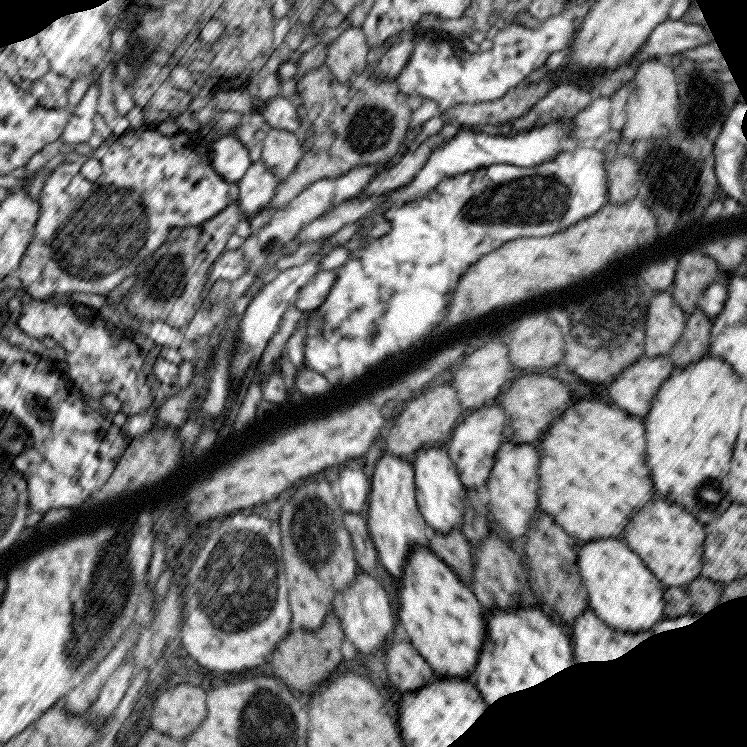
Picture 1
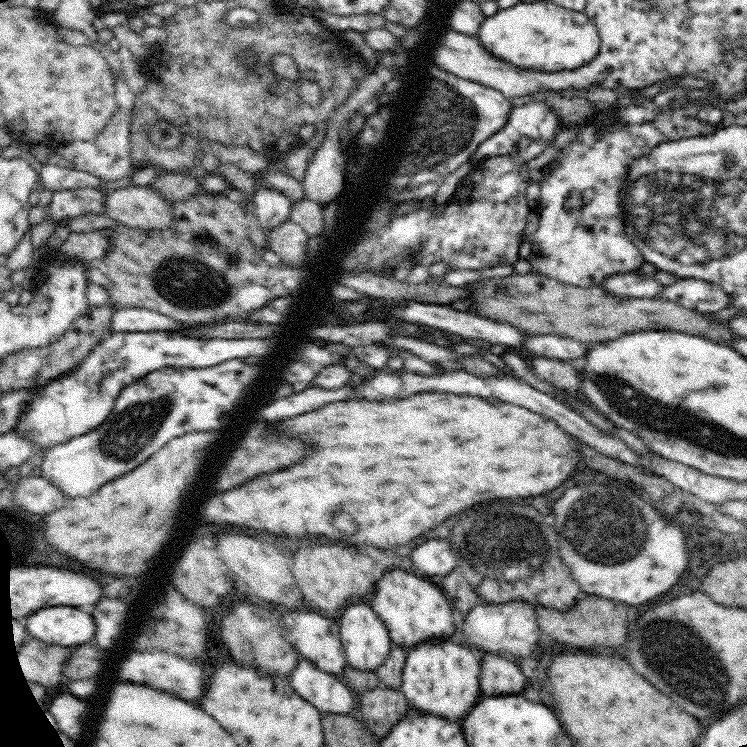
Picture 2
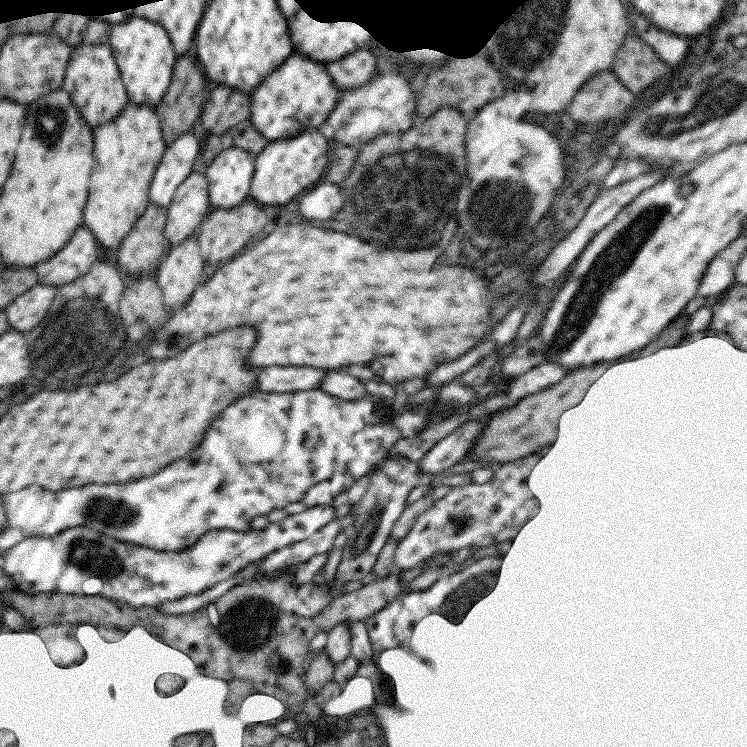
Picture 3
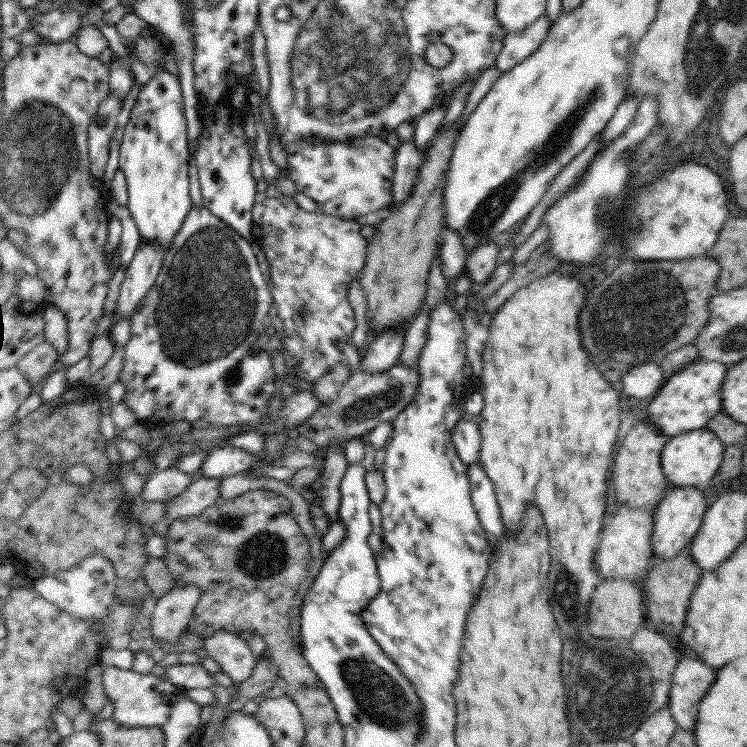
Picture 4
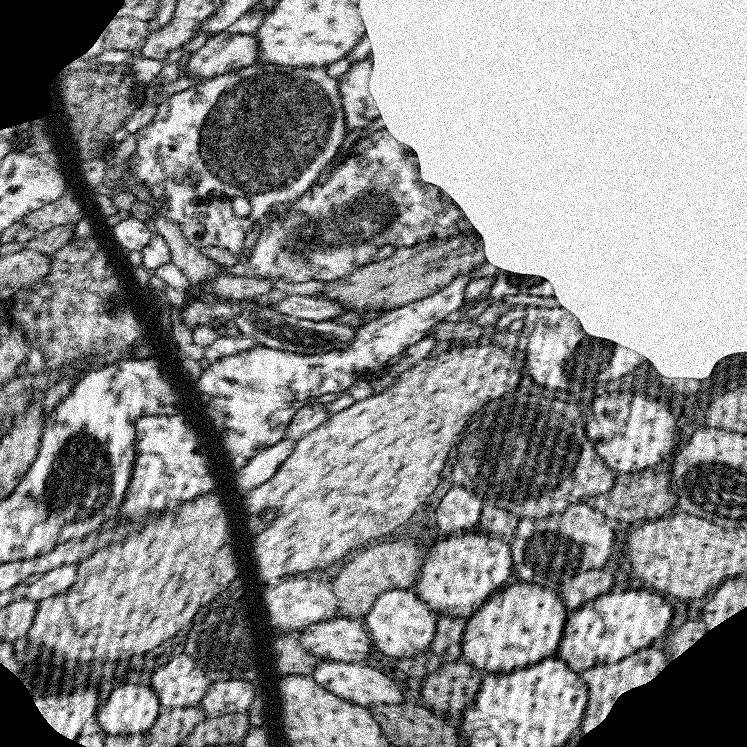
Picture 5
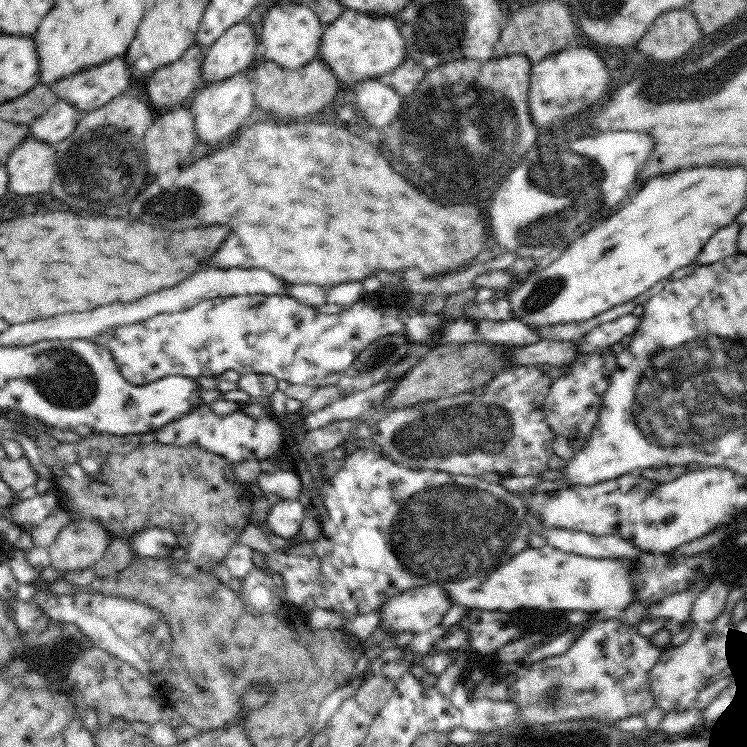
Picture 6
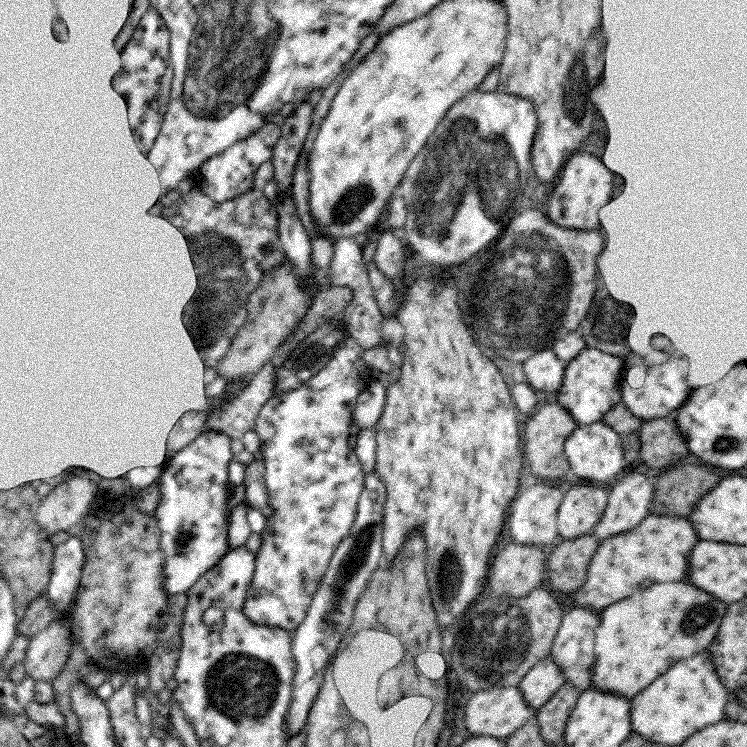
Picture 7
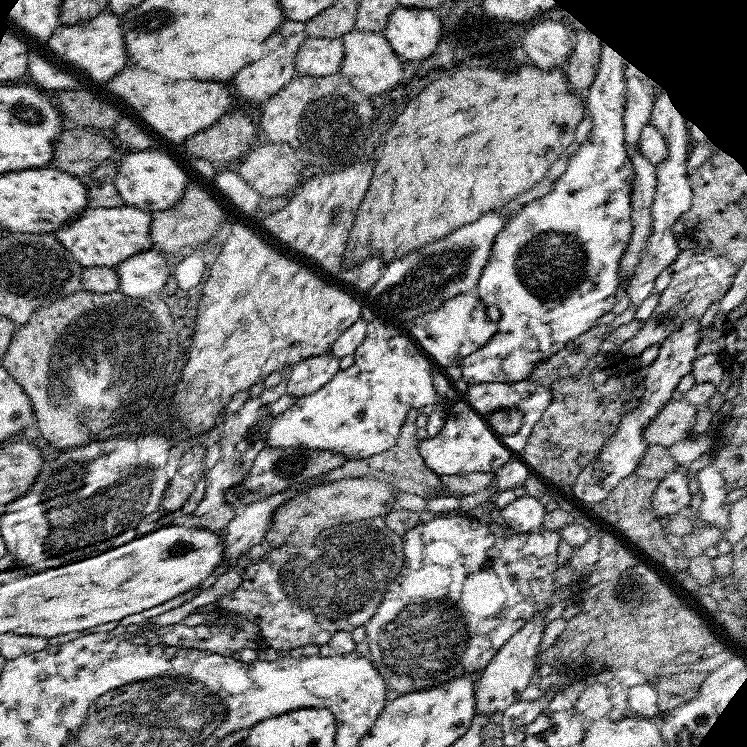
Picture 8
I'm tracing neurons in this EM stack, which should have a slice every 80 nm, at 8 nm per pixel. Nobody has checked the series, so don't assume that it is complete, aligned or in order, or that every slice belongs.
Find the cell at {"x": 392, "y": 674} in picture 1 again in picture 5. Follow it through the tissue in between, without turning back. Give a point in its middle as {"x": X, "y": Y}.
{"x": 586, "y": 585}

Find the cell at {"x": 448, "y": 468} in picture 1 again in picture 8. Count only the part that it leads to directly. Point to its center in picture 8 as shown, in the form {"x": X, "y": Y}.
{"x": 151, "y": 178}

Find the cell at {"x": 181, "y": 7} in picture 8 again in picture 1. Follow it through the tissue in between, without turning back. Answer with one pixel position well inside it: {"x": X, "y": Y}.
{"x": 693, "y": 434}

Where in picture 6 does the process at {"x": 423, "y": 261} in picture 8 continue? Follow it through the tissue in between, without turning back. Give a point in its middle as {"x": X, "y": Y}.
{"x": 86, "y": 324}

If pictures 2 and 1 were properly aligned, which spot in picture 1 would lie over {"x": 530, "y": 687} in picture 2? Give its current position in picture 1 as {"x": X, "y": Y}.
{"x": 398, "y": 700}

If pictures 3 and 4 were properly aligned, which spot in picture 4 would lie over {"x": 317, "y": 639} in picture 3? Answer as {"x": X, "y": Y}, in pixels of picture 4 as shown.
{"x": 254, "y": 479}

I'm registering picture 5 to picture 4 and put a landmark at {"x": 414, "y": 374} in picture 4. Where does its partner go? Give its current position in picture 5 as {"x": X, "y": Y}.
{"x": 340, "y": 339}

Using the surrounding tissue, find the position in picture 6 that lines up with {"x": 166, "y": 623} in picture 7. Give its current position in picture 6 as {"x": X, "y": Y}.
{"x": 130, "y": 446}

